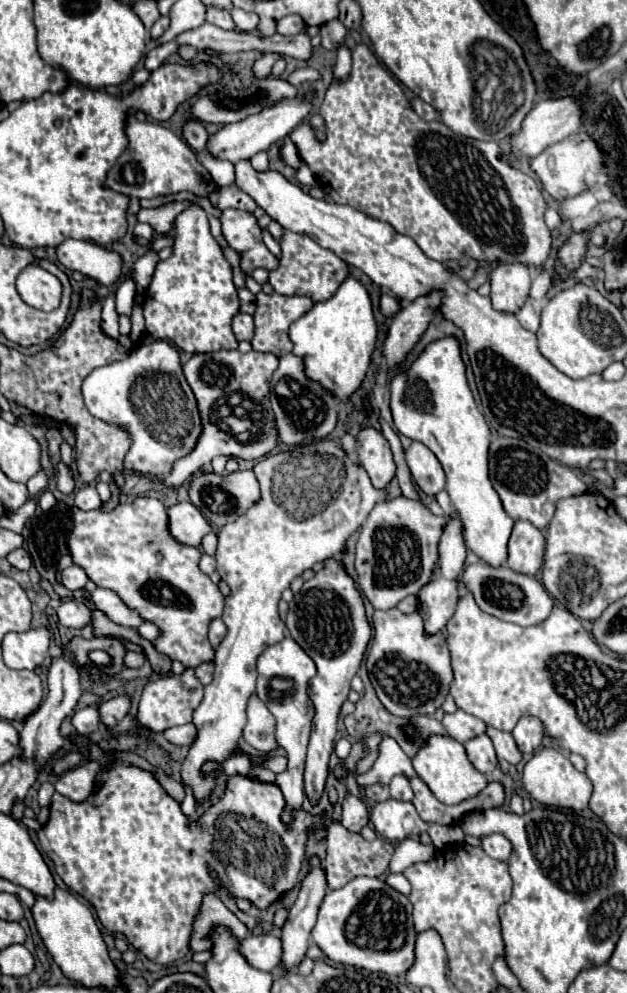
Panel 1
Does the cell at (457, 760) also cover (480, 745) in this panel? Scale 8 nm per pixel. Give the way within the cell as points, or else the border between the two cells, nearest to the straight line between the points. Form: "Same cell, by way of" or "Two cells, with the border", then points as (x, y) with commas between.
Two cells, with the border (464, 745), (471, 764), (481, 774), (490, 778)

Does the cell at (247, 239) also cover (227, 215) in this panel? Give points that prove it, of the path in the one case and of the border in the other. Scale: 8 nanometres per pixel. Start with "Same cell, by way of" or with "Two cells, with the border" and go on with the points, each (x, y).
Same cell, by way of (247, 238), (224, 220)

